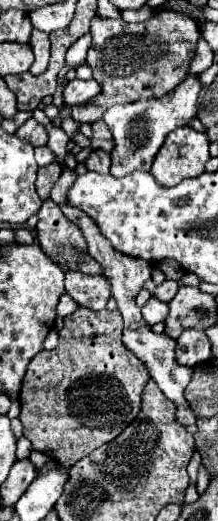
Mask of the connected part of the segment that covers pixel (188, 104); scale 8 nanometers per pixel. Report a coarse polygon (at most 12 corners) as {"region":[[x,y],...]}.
{"region":[[198,76],[170,98],[112,106],[110,174],[150,164],[168,132],[196,116]]}

